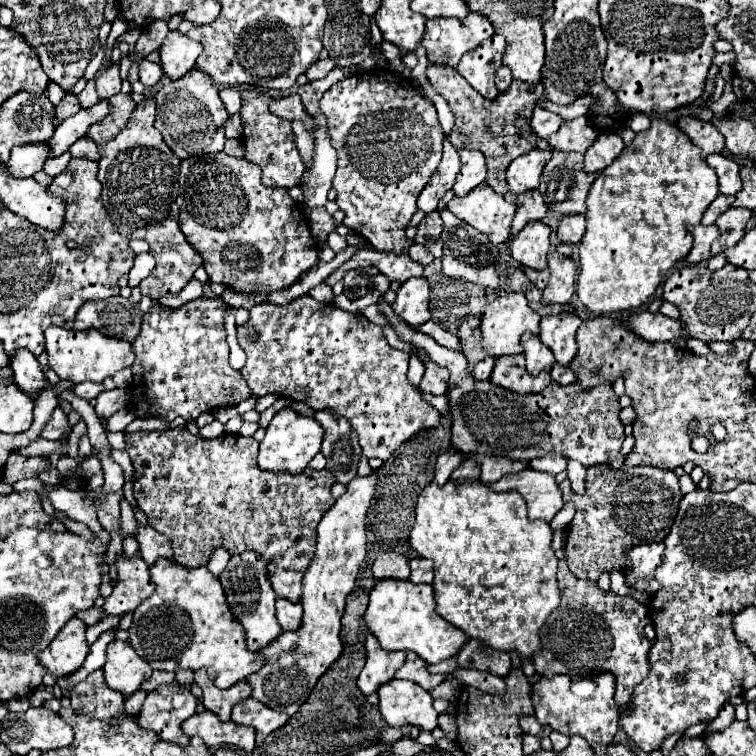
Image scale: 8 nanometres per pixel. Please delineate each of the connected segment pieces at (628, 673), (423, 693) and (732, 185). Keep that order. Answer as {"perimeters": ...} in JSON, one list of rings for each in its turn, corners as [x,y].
{"perimeters":[[[[566,560],[558,562],[558,584],[562,592],[562,604],[550,614],[546,624],[542,626],[542,650],[546,662],[538,662],[538,652],[534,654],[534,668],[540,676],[550,678],[554,674],[576,674],[576,676],[592,676],[594,672],[612,672],[616,676],[616,700],[620,708],[626,708],[630,700],[630,692],[636,684],[640,684],[648,676],[648,650],[650,640],[644,636],[644,626],[648,624],[648,606],[640,604],[630,596],[618,596],[612,590],[604,592],[596,582],[582,580],[572,576]]],[[[388,680],[378,688],[378,708],[388,726],[400,728],[404,724],[434,730],[438,726],[438,712],[432,708],[428,690],[406,680]]],[[[710,154],[706,158],[706,164],[716,172],[722,194],[736,194],[742,188],[740,166],[734,160],[724,158],[722,154]]]]}

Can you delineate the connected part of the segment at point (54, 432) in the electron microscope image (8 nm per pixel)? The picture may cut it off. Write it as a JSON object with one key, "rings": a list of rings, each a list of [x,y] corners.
{"rings":[[[56,408],[50,422],[46,424],[46,428],[42,430],[42,438],[46,440],[60,440],[66,432],[70,430],[70,422],[68,422],[68,416],[64,414],[62,408]]]}

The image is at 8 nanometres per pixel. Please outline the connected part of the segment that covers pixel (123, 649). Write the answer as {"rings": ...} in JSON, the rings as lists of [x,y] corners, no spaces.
{"rings":[[[114,640],[108,644],[108,658],[104,664],[104,678],[110,688],[116,688],[124,696],[136,692],[140,684],[150,678],[152,668],[146,664],[128,642]]]}

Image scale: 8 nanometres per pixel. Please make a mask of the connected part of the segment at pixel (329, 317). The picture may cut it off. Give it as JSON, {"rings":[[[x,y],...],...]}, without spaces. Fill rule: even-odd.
{"rings":[[[304,294],[286,306],[262,302],[250,310],[248,322],[238,328],[238,342],[248,356],[242,376],[256,396],[284,394],[314,410],[330,408],[334,414],[350,420],[352,428],[360,436],[362,454],[366,458],[390,460],[390,456],[394,456],[398,448],[422,428],[436,428],[440,424],[440,412],[424,400],[416,386],[408,382],[408,354],[388,346],[382,336],[382,328],[366,320],[362,314],[352,314],[336,306],[330,308],[328,304],[316,302],[310,294]],[[250,330],[258,334],[256,340],[248,338]]]}

